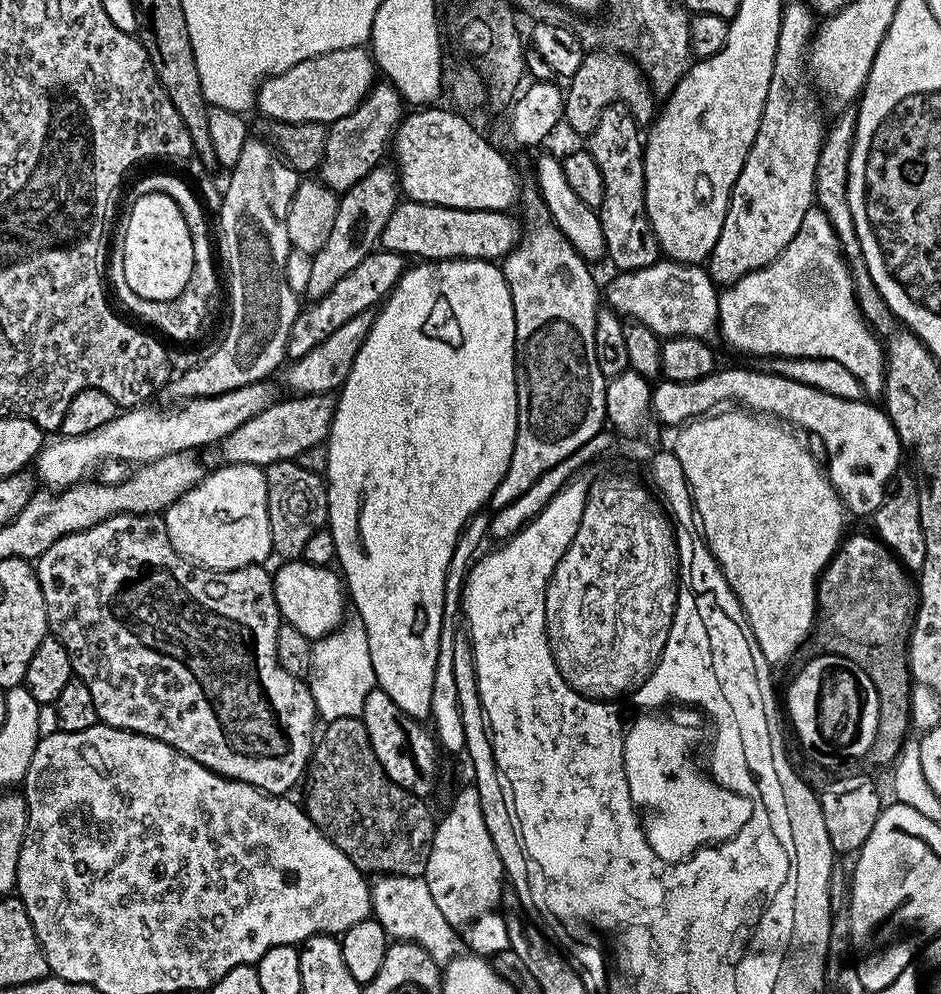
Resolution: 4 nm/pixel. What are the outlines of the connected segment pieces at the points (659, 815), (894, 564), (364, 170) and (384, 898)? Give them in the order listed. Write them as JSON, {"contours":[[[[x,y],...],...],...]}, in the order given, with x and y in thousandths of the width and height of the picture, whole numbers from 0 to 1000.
{"contours":[[[[716,716],[701,724],[699,722],[680,724],[665,748],[663,787],[665,787],[670,817],[676,823],[684,849],[697,861],[708,865],[721,865],[729,861],[735,853],[740,853],[746,847],[763,845],[778,837],[795,837],[795,829],[799,829],[803,821],[818,821],[818,815],[814,811],[814,801],[776,801],[772,797],[763,797],[763,793],[759,791],[740,787],[740,779],[735,777],[733,759],[731,759],[731,753],[742,738],[740,732],[742,732],[742,722],[738,718]]],[[[927,537],[903,539],[888,552],[888,558],[881,563],[879,571],[869,585],[867,593],[869,636],[871,632],[871,648],[876,651],[872,653],[877,657],[899,662],[908,666],[908,670],[915,672],[925,652],[946,652],[952,648],[952,646],[942,646],[944,640],[952,636],[952,628],[956,626],[972,628],[976,592],[965,571],[953,562],[952,556],[936,542]]],[[[401,82],[391,92],[391,98],[382,105],[375,113],[359,119],[349,129],[346,139],[346,155],[338,170],[339,180],[343,181],[349,189],[354,189],[358,195],[373,193],[379,187],[386,186],[389,175],[393,175],[405,164],[408,157],[408,148],[413,148],[414,140],[420,138],[421,129],[431,116],[431,102],[420,86],[413,82]]],[[[405,880],[401,889],[394,890],[395,915],[397,925],[412,938],[421,948],[437,948],[448,952],[457,964],[469,972],[474,972],[494,957],[489,941],[474,928],[470,915],[461,907],[457,894],[451,883],[445,881]]]]}

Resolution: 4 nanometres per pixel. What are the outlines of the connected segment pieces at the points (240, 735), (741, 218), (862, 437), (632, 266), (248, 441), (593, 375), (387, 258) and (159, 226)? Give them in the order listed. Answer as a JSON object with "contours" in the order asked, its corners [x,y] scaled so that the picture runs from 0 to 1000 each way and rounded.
{"contours":[[[[137,515],[113,521],[99,531],[62,541],[57,549],[53,549],[53,553],[46,555],[37,564],[36,570],[49,610],[51,635],[69,651],[80,683],[91,686],[100,702],[100,714],[104,714],[105,727],[176,746],[187,757],[206,763],[206,767],[211,769],[217,765],[234,765],[234,769],[224,769],[222,775],[241,785],[252,785],[273,793],[275,797],[284,797],[286,801],[302,801],[309,798],[306,796],[318,785],[320,788],[332,763],[338,721],[326,687],[318,680],[304,678],[295,666],[293,647],[300,625],[289,597],[290,576],[284,575],[284,570],[267,567],[260,571],[244,571],[241,575],[214,571],[185,553],[179,544],[179,530],[174,528],[173,518],[148,519]]],[[[793,166],[780,183],[778,198],[772,211],[772,219],[767,223],[767,235],[763,235],[763,243],[750,263],[750,273],[762,288],[773,288],[787,282],[807,270],[813,270],[835,247],[840,247],[840,239],[848,235],[848,227],[852,227],[852,219],[865,207],[865,190],[867,187],[867,171],[857,171],[854,175],[842,175],[842,171],[833,171],[833,175],[820,175],[812,171],[793,171]]],[[[766,369],[764,372],[755,375],[752,378],[747,378],[746,380],[742,380],[738,384],[716,384],[715,382],[707,382],[702,381],[700,383],[701,387],[698,385],[696,389],[693,391],[693,404],[691,407],[691,414],[694,420],[697,419],[702,423],[706,427],[718,427],[717,429],[726,428],[728,425],[733,423],[739,423],[745,419],[751,419],[764,411],[766,408],[774,408],[774,406],[779,402],[779,407],[785,408],[787,411],[802,414],[804,416],[811,416],[817,421],[824,421],[829,425],[836,425],[838,428],[847,427],[850,431],[855,431],[859,435],[864,435],[865,438],[871,442],[871,447],[876,450],[876,455],[880,458],[880,467],[878,466],[878,478],[880,480],[880,484],[884,486],[885,493],[888,494],[889,499],[893,500],[898,512],[902,516],[905,515],[910,519],[920,519],[920,521],[926,520],[928,516],[932,515],[935,507],[938,506],[942,496],[944,494],[944,486],[948,483],[948,478],[952,475],[952,470],[956,467],[956,451],[959,455],[959,444],[954,441],[954,437],[950,433],[950,429],[948,428],[948,423],[944,420],[943,413],[938,409],[932,408],[930,410],[927,406],[918,406],[919,403],[917,401],[912,402],[900,402],[899,400],[886,400],[886,396],[878,396],[874,392],[865,392],[865,388],[857,388],[852,384],[844,384],[840,380],[831,380],[830,378],[825,378],[823,375],[817,374],[815,372],[809,372],[809,374],[802,374],[799,370],[769,370]]],[[[658,103],[647,105],[640,111],[638,122],[624,134],[623,152],[635,163],[635,171],[640,175],[642,198],[640,207],[635,211],[640,239],[644,243],[644,262],[651,266],[651,271],[661,274],[682,272],[687,268],[698,265],[704,255],[701,245],[697,242],[695,231],[691,227],[688,217],[684,216],[684,146],[682,144],[682,129],[677,125],[672,112],[664,105]]],[[[315,396],[311,402],[294,401],[283,412],[270,416],[253,432],[256,467],[284,469],[296,463],[315,463],[335,447],[343,448],[353,431],[358,399],[353,396]]],[[[562,187],[561,190],[554,192],[550,197],[550,210],[553,209],[552,220],[555,222],[555,232],[552,234],[548,247],[535,259],[533,273],[536,275],[536,283],[540,286],[542,292],[542,300],[546,308],[546,340],[548,341],[548,403],[550,404],[550,425],[548,426],[548,440],[546,441],[546,453],[542,461],[542,469],[538,473],[538,477],[533,481],[533,485],[529,485],[525,507],[540,513],[548,506],[555,503],[572,485],[572,481],[576,477],[580,477],[580,473],[584,473],[589,469],[593,469],[593,465],[597,465],[601,461],[606,461],[606,457],[610,457],[610,453],[614,453],[623,445],[627,445],[627,441],[631,441],[639,435],[644,427],[644,415],[646,413],[646,405],[644,404],[644,383],[640,372],[635,372],[635,360],[631,360],[631,324],[633,323],[633,315],[635,313],[635,305],[633,306],[633,282],[629,279],[626,267],[610,252],[610,247],[606,247],[604,240],[597,235],[597,231],[593,231],[593,227],[587,224],[587,216],[580,207],[580,203],[574,197],[574,190],[569,187]]],[[[400,252],[385,264],[380,264],[380,268],[376,272],[372,272],[372,276],[368,276],[368,280],[363,280],[363,284],[359,284],[359,288],[355,288],[355,292],[351,292],[351,296],[346,296],[341,302],[320,309],[316,314],[312,328],[308,328],[308,340],[304,344],[305,361],[312,363],[329,356],[329,352],[334,352],[334,348],[342,348],[342,344],[346,344],[346,340],[351,340],[351,336],[355,336],[355,332],[360,332],[363,324],[372,324],[372,320],[376,320],[376,316],[385,316],[399,311],[421,289],[421,285],[425,283],[425,279],[429,277],[430,273],[430,259],[421,254]]],[[[156,193],[141,200],[140,210],[136,213],[136,226],[132,229],[132,275],[138,292],[151,300],[180,302],[202,284],[206,272],[206,243],[193,219],[193,211],[176,195]]]]}

